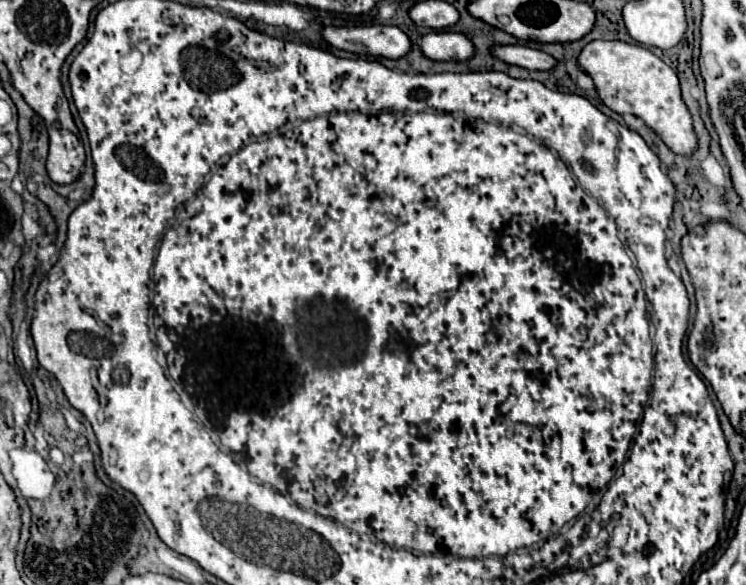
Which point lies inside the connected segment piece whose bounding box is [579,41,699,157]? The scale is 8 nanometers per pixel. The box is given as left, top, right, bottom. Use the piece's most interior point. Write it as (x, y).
(630, 79)

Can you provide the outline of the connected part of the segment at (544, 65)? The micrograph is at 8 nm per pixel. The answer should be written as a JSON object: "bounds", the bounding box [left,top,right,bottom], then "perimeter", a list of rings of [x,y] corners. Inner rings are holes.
{"bounds":[493,45,557,71],"perimeter":[[[497,45],[493,47],[493,55],[509,65],[517,65],[533,71],[547,71],[557,65],[555,57],[523,45]]]}

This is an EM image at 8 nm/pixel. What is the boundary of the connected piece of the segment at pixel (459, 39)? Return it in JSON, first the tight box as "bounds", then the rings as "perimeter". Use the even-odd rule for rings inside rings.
{"bounds":[421,31,475,61],"perimeter":[[[433,31],[423,37],[421,51],[435,61],[467,61],[475,57],[475,45],[463,33]]]}

